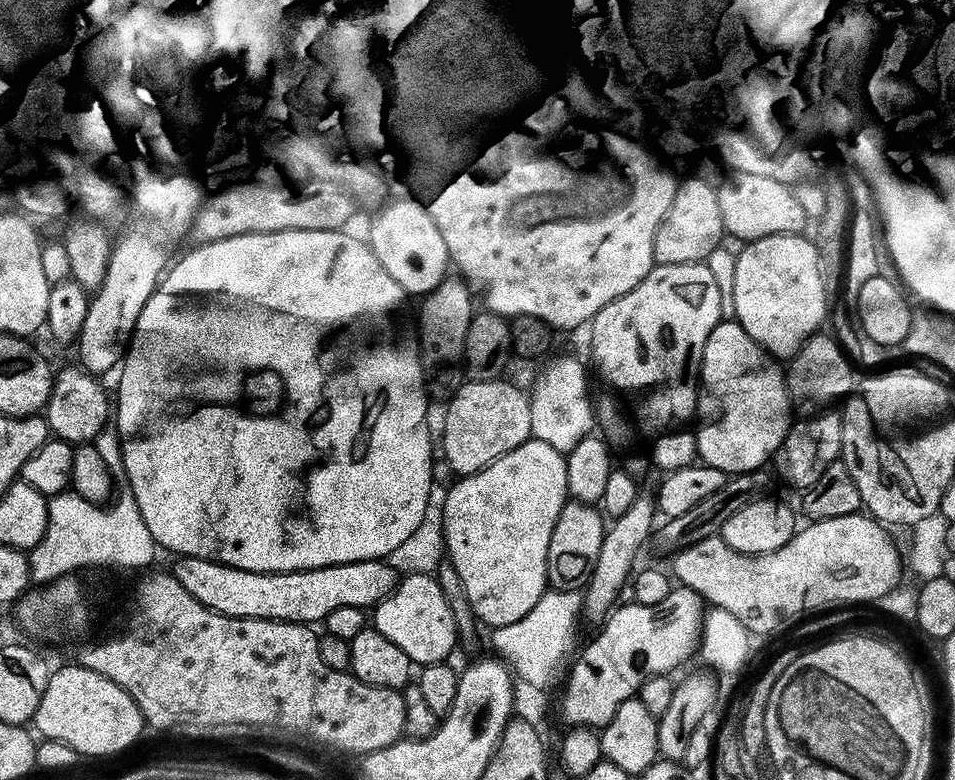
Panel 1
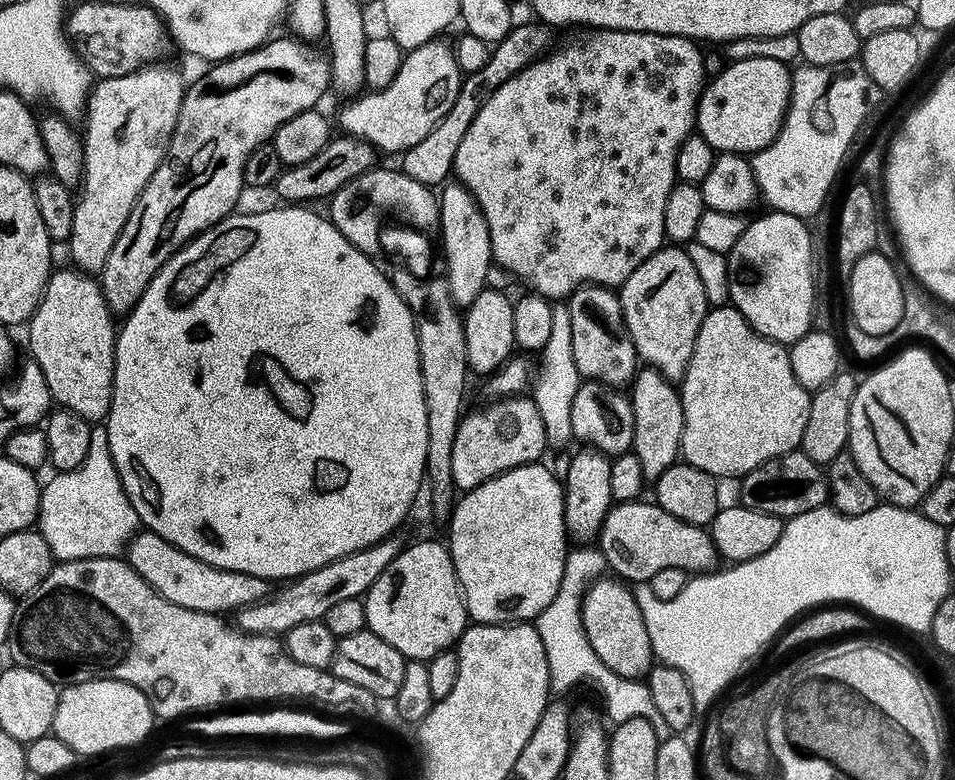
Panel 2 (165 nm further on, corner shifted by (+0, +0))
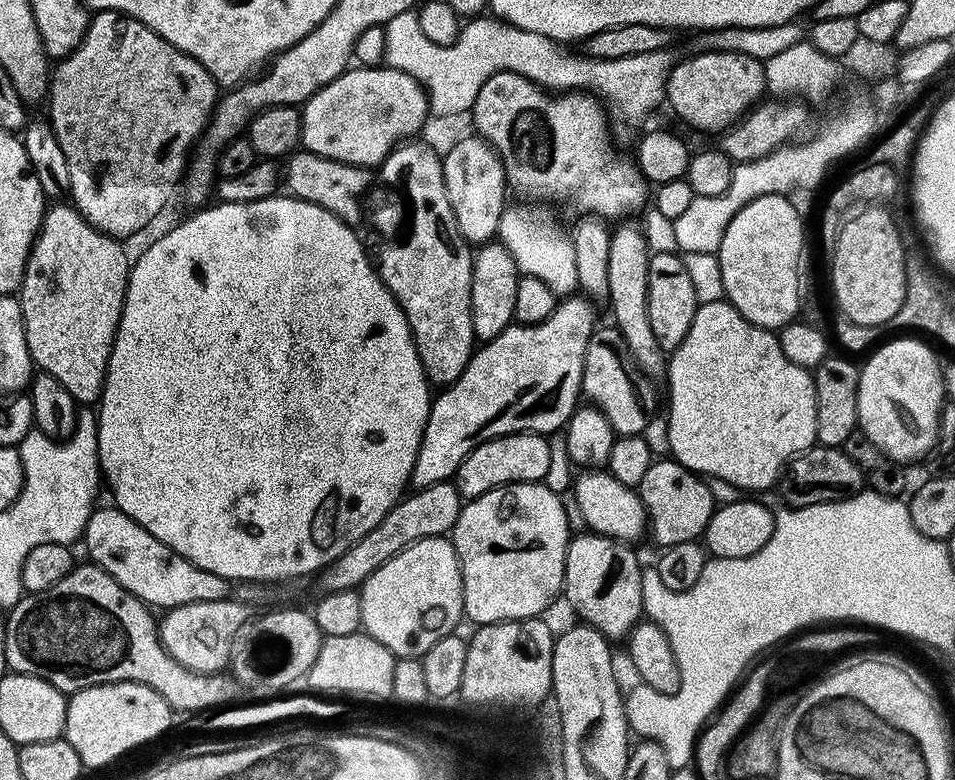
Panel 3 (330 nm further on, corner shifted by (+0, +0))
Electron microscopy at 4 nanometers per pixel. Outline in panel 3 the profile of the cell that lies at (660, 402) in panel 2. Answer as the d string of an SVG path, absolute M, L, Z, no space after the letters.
M620 222L611 229L610 242L610 290L608 300L612 304L614 326L622 334L630 354L649 378L663 377L666 372L666 349L654 338L654 329L650 326L648 309L648 287L650 286L650 262L648 240L644 232L632 222Z

